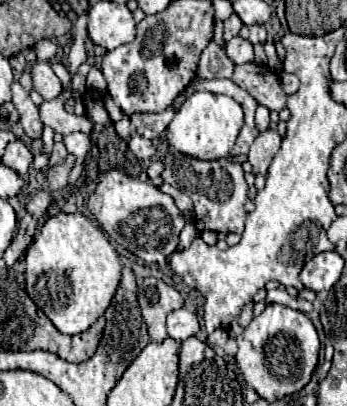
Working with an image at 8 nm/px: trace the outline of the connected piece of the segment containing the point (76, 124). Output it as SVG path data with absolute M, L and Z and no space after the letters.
M65 89L57 99L43 101L41 107L39 107L43 123L49 125L49 127L53 127L55 133L61 133L61 135L69 135L73 131L90 134L91 129L93 129L93 123L91 123L89 117L86 115L71 115L71 113L67 113L63 109L65 99L69 99L69 97L71 97L71 91Z

